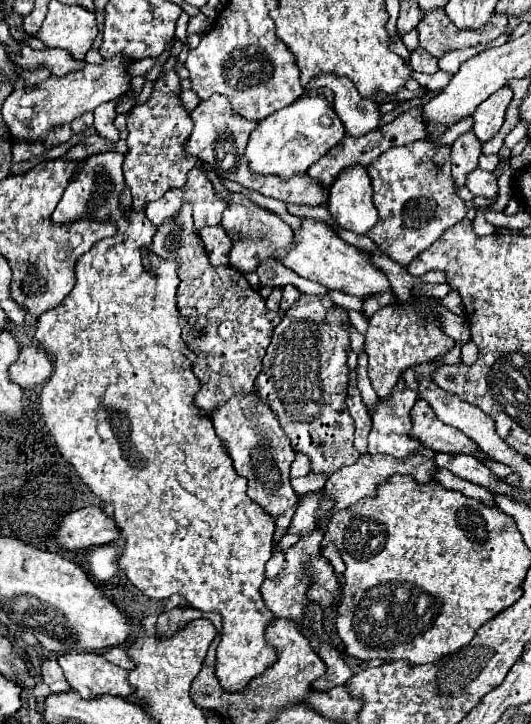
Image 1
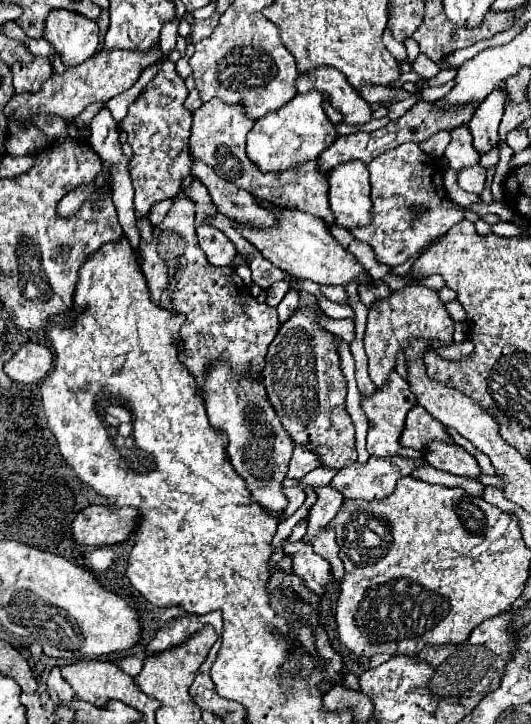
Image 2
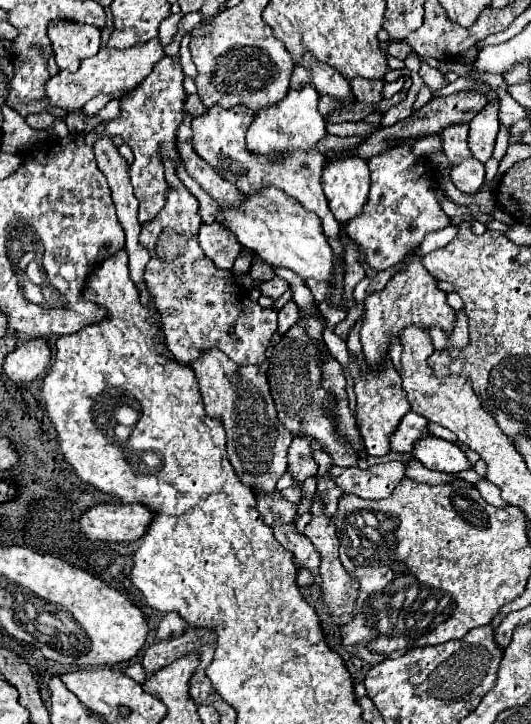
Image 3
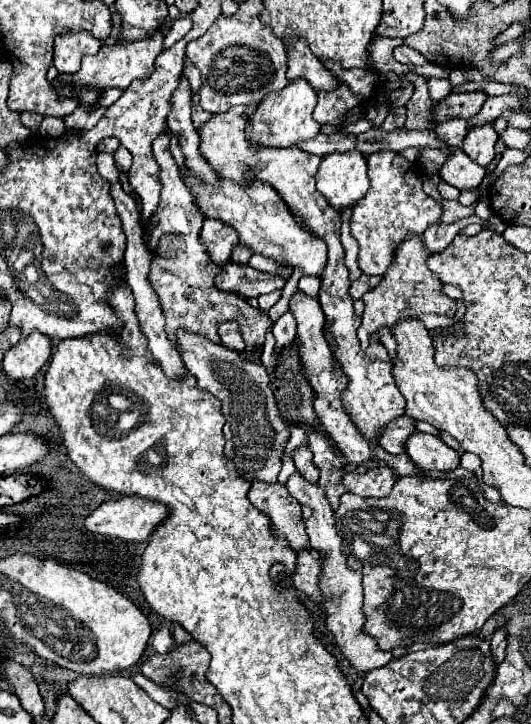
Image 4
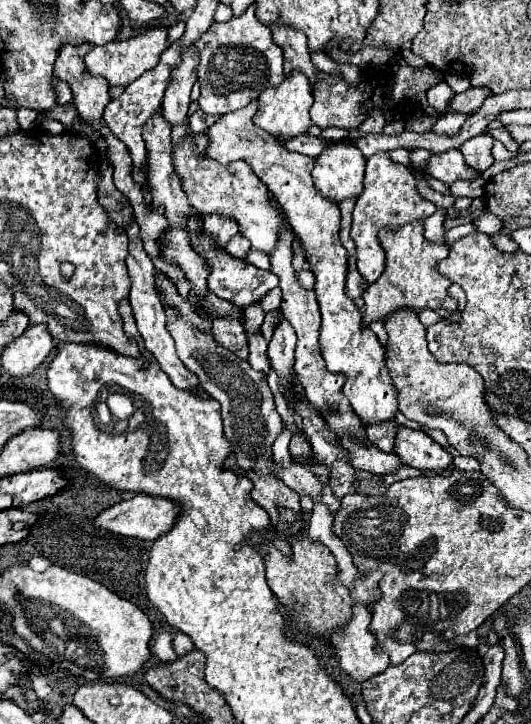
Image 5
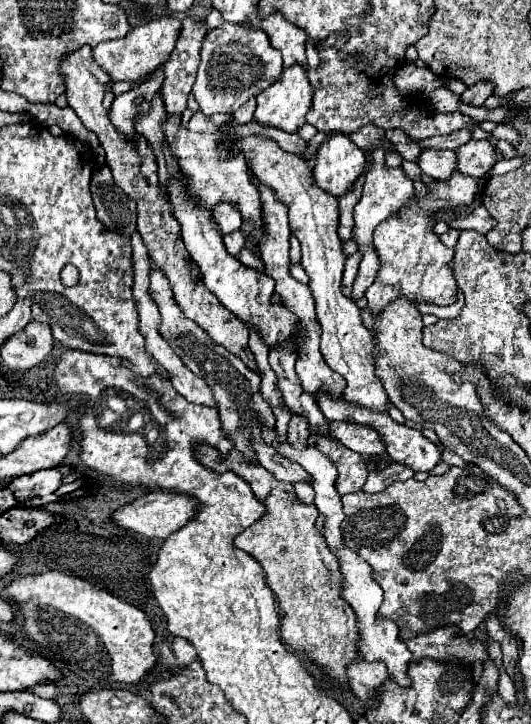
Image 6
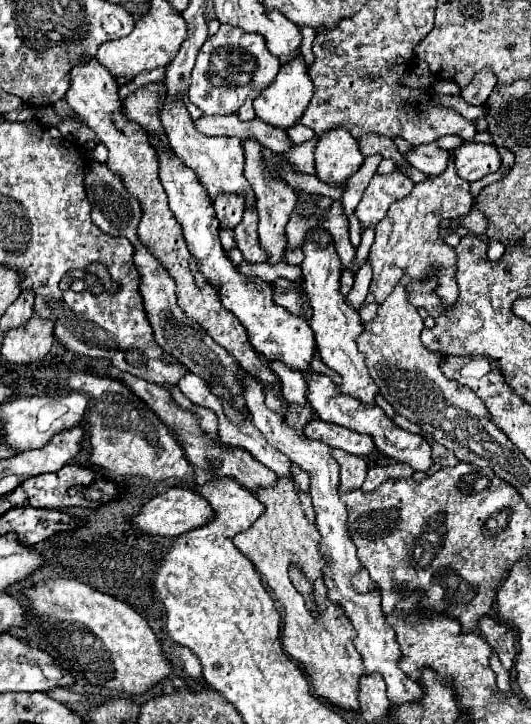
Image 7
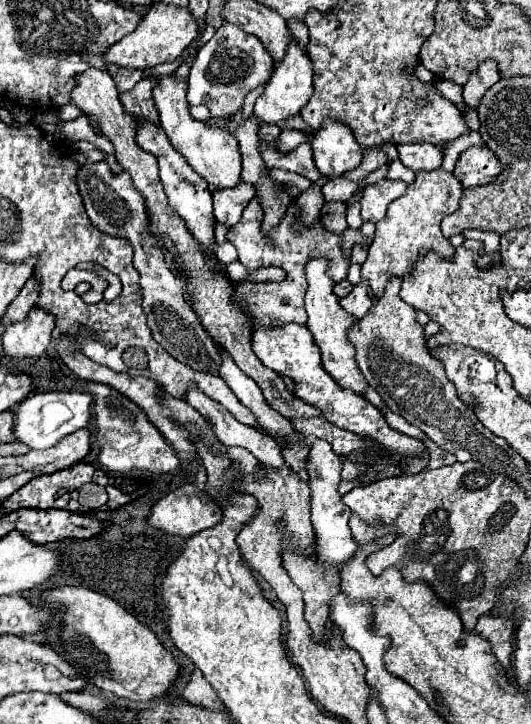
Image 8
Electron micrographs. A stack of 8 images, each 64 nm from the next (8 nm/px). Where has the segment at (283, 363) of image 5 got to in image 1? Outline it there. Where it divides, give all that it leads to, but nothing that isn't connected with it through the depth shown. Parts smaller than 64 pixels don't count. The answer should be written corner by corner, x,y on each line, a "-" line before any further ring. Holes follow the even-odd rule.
292,284
284,286
284,288
282,288
282,302
280,302
280,310
286,312
286,310
290,308
290,304
294,304
294,302
298,300
298,296
300,296
300,290
298,290
296,286
292,286

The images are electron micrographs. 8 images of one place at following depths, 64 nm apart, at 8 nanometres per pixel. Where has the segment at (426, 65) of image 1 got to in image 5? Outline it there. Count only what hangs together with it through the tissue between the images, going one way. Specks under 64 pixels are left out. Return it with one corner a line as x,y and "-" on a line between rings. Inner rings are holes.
442,80
442,82
434,84
434,86
426,92
426,96
428,96
430,106
436,108
440,114
444,114
446,106
448,106
448,100
454,96
454,90
452,90
452,88

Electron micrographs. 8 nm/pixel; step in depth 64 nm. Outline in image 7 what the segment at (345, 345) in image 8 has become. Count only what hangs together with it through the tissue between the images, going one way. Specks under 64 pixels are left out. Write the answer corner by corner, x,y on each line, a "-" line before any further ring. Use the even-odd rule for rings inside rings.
296,190
296,194
300,198
302,216
316,218
316,224
306,232
306,242
302,244
302,252
304,252
302,274
304,274
304,290
310,298
310,306
312,306
310,328
314,330
320,358
328,368
336,370
342,376
342,386
340,386
342,394
352,394
352,398
358,398
360,402
374,406
380,390
378,390
378,386
374,386
374,380
370,378
370,372
366,370
362,352
358,350
358,334
362,334
362,320
358,316
358,310
346,306
346,300
340,294
340,276
342,276
340,256
336,252
334,242
322,246
312,238
312,234
316,234
316,232
328,234
328,230
324,228
324,220
328,216
334,200
328,196
322,196
322,194
306,194
304,190

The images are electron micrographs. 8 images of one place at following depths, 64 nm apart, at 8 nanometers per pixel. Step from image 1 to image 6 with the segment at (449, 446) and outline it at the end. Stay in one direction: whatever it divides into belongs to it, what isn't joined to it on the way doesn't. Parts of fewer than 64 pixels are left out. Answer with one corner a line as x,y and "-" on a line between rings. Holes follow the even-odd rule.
330,422
330,436
362,456
386,454
386,448
382,446
382,436
370,426
358,426
350,422

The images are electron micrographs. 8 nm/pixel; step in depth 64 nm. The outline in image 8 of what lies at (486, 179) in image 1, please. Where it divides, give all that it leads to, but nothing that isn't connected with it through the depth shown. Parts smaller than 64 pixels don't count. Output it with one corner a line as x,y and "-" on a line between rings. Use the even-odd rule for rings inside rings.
398,144
400,162
412,170
438,170
442,166
442,148
434,144

